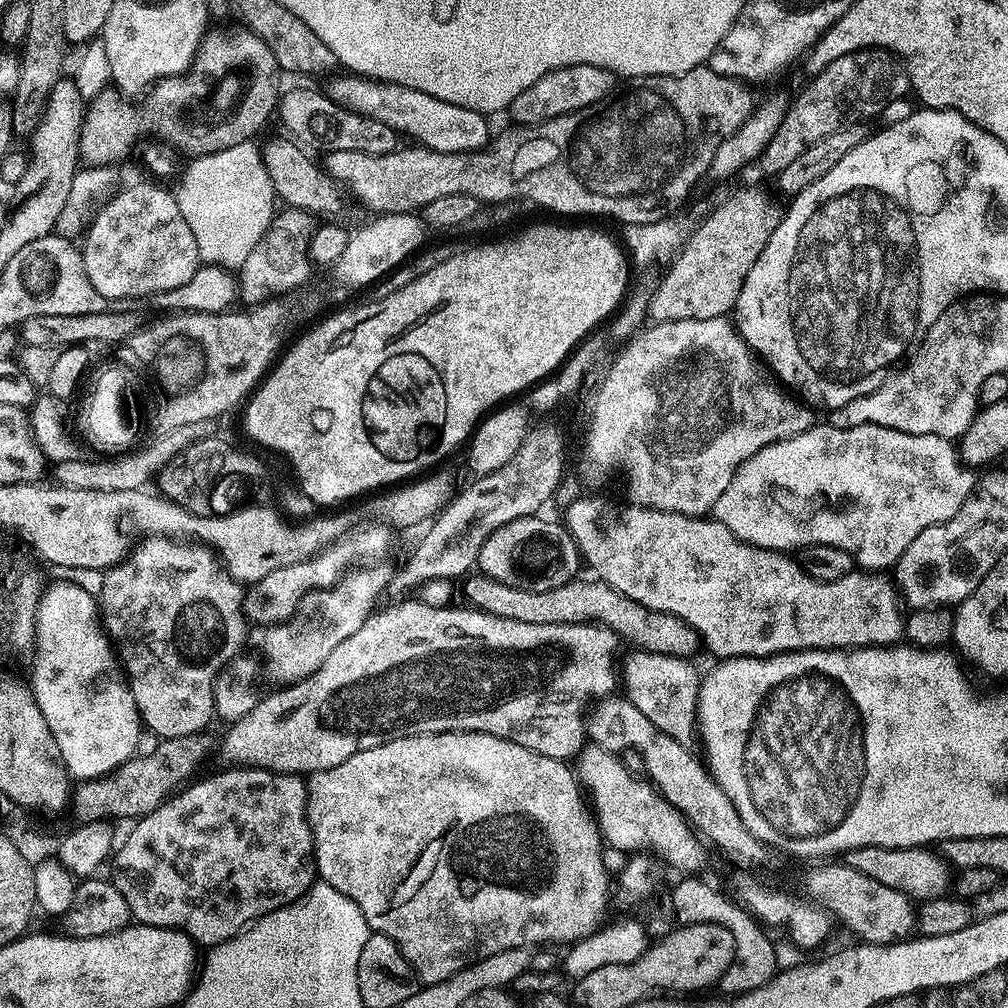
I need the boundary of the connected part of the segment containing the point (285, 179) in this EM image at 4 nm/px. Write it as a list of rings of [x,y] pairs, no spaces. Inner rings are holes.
[[[291,138],[283,139],[274,140],[268,146],[266,144],[262,150],[266,174],[270,174],[270,182],[274,186],[277,197],[287,207],[297,208],[316,218],[338,217],[336,215],[344,208],[344,196],[340,193],[341,185],[334,179],[333,173],[323,167],[320,169],[297,141]]]

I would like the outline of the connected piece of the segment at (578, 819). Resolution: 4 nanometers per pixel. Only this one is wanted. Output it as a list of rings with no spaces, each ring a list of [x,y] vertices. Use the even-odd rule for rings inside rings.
[[[427,732],[421,736],[394,738],[382,746],[374,746],[370,750],[362,750],[358,754],[346,758],[346,762],[338,762],[338,766],[330,766],[330,770],[314,772],[307,777],[308,825],[312,827],[313,847],[316,853],[316,870],[319,879],[323,883],[334,886],[334,890],[346,894],[346,898],[350,898],[358,906],[358,910],[362,910],[362,914],[366,918],[366,922],[372,932],[380,932],[386,938],[390,938],[395,942],[398,950],[402,950],[406,962],[410,962],[410,966],[416,971],[417,981],[424,986],[438,984],[446,978],[450,978],[450,974],[458,974],[458,970],[462,970],[482,958],[490,958],[490,954],[502,954],[502,950],[514,950],[514,946],[526,946],[527,948],[532,948],[533,946],[558,946],[556,944],[566,940],[568,940],[567,942],[581,940],[583,936],[588,936],[595,931],[601,923],[600,918],[604,914],[604,907],[607,906],[608,900],[610,904],[610,892],[608,896],[608,868],[604,865],[605,849],[602,847],[601,832],[589,805],[584,805],[586,796],[582,791],[582,785],[577,773],[573,769],[571,772],[568,767],[569,765],[565,761],[546,758],[546,754],[538,754],[526,746],[518,746],[518,742],[510,742],[506,738],[498,738],[494,734],[486,734],[485,732]]]

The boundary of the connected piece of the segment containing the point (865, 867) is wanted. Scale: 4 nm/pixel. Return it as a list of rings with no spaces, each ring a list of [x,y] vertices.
[[[862,846],[843,853],[842,863],[850,866],[850,870],[858,870],[858,874],[866,874],[866,878],[874,878],[874,882],[882,882],[882,886],[890,886],[894,890],[906,893],[916,902],[938,898],[945,895],[950,888],[948,861],[928,846],[919,848]]]

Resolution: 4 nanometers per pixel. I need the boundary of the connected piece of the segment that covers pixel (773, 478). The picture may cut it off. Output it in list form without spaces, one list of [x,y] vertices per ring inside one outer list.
[[[821,422],[794,438],[758,450],[730,478],[730,486],[722,490],[711,515],[738,539],[759,548],[788,554],[811,544],[829,544],[849,552],[861,569],[888,570],[926,526],[954,518],[977,483],[977,473],[962,459],[957,445],[941,436],[906,434],[873,424],[835,428]]]

